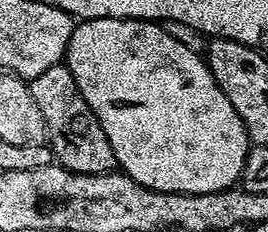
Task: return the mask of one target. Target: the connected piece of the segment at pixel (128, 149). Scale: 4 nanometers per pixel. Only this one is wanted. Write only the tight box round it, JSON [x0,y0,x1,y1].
[63,18,251,194]

